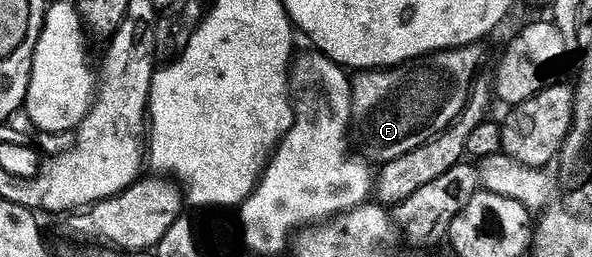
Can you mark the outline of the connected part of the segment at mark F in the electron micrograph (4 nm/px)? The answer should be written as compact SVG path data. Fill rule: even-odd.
M484 45L456 46L454 50L439 50L412 64L393 66L390 70L363 70L352 79L353 84L353 126L361 133L364 153L370 159L378 158L384 164L405 156L425 142L431 141L464 112L470 91L478 81L477 69L485 62Z

